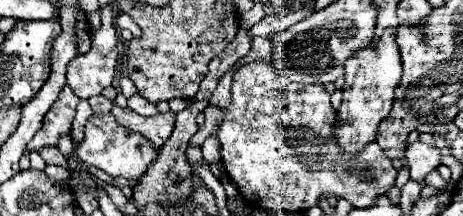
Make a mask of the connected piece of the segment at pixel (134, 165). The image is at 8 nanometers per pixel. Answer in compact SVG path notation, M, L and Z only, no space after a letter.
M104 114L104 116L88 118L88 122L84 126L84 140L78 144L78 156L82 160L86 160L86 164L96 166L110 176L122 176L122 178L130 180L132 184L138 184L140 178L150 168L150 164L158 158L158 150L146 136L120 126L112 118L112 114Z

